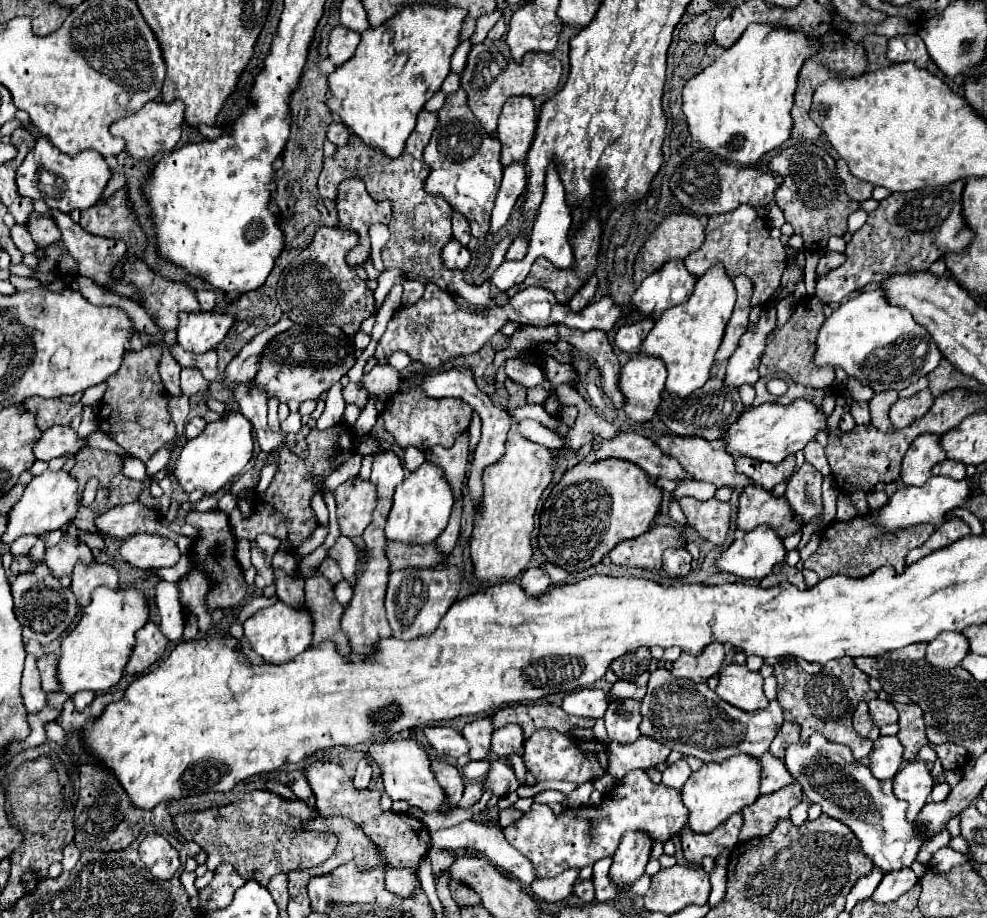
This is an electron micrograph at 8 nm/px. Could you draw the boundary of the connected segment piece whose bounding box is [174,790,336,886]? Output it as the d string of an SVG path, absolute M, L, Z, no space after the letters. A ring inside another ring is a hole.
M254 790L244 794L242 800L222 808L178 814L174 822L176 830L186 840L198 842L208 854L208 870L214 870L222 862L230 862L244 880L256 880L266 886L276 872L318 866L328 860L336 848L334 834L302 830L302 824L316 818L316 814L310 804L302 802L302 806L294 806L294 802L296 800L286 800L268 790Z

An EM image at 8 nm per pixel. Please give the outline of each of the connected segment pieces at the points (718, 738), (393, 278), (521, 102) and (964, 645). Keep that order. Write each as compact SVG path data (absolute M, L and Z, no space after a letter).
M658 668L650 674L648 692L640 706L640 734L658 740L660 744L682 752L684 756L696 756L704 762L724 762L736 754L748 754L760 758L768 752L776 732L784 718L778 702L770 702L768 708L748 714L720 700L706 682L692 682L674 678L666 668Z
M390 268L390 270L380 272L380 276L378 276L378 288L376 288L376 292L374 292L376 302L378 302L376 308L380 308L382 300L386 298L386 294L390 292L390 288L400 282L400 278L402 278L402 276L400 276L400 270L396 270L396 268Z
M512 96L508 98L508 102L502 106L502 114L498 120L498 130L496 130L496 138L502 144L502 164L510 164L514 160L524 162L526 160L526 152L530 148L530 142L534 138L534 130L536 130L536 110L534 110L534 102L528 96Z
M944 632L938 634L926 648L926 660L936 668L952 670L966 656L970 644L960 632Z

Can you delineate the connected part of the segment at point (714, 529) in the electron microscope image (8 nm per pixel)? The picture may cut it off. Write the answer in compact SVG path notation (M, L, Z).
M680 498L682 512L688 520L688 526L694 528L700 538L720 546L726 538L730 526L730 506L728 502L718 500L694 500L694 498Z

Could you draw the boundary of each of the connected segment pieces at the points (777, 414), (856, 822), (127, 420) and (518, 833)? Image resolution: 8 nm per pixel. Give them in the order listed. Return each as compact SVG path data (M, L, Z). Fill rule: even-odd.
M796 400L790 406L760 404L760 406L748 406L744 414L740 414L736 424L728 428L728 434L724 434L722 444L728 454L778 464L788 454L802 450L818 434L818 430L826 430L826 416L808 400Z
M812 734L806 742L786 748L784 764L794 782L802 786L804 798L822 806L822 814L844 822L860 840L864 854L884 874L910 868L924 836L916 834L914 824L906 820L906 802L892 794L892 780L876 780L868 766L856 762L848 746L828 742L822 734Z
M144 346L142 350L130 350L124 354L122 366L112 378L106 380L106 392L98 410L98 428L120 444L126 452L140 458L144 464L156 450L174 442L176 426L166 410L166 388L158 376L160 348Z
M632 770L632 774L626 774L616 788L606 794L598 808L564 808L556 818L550 806L532 804L520 820L504 828L504 836L532 862L536 876L546 878L570 868L582 870L584 866L594 866L600 858L612 858L626 832L646 832L654 842L666 842L684 828L686 820L688 810L680 800L680 790L654 784L644 770Z

